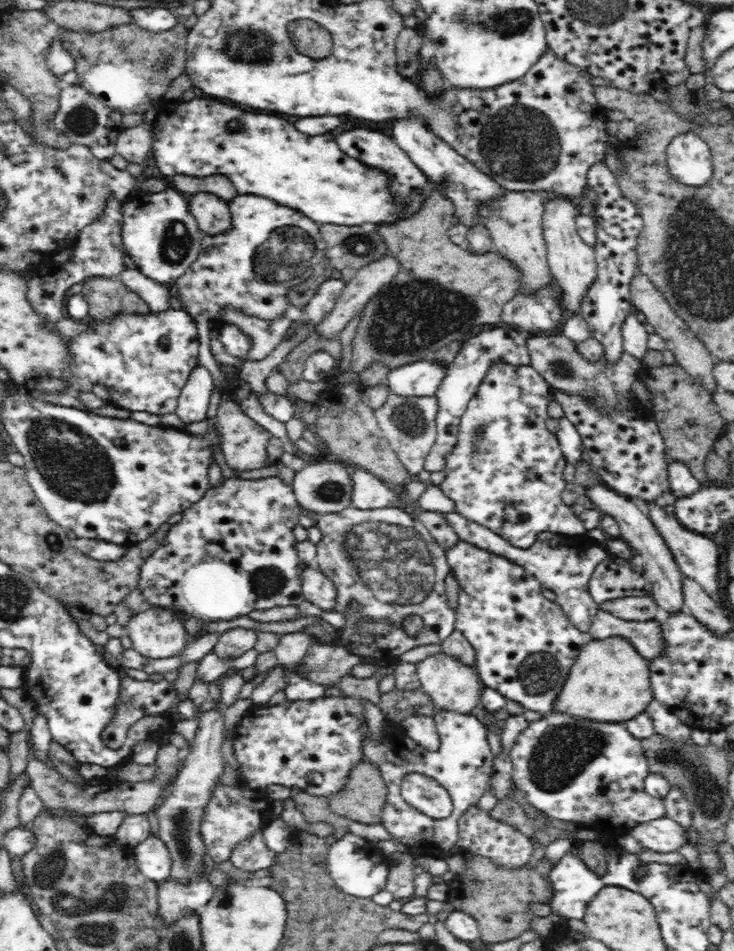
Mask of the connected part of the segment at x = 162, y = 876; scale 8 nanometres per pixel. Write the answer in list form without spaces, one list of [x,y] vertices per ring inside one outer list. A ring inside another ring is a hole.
[[[152,834],[133,849],[135,863],[144,876],[160,883],[169,878],[172,868],[170,851],[160,837]]]

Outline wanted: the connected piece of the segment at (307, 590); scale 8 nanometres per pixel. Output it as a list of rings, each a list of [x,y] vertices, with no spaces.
[[[310,566],[303,579],[302,594],[305,600],[324,611],[332,611],[337,597],[334,583],[320,570]]]

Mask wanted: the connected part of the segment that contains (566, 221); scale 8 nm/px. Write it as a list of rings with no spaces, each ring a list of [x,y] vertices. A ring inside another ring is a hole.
[[[554,196],[545,204],[543,214],[543,238],[547,245],[547,261],[554,283],[563,291],[563,306],[568,308],[568,315],[581,315],[581,305],[586,290],[596,280],[595,248],[580,239],[575,224],[579,214],[576,202]]]

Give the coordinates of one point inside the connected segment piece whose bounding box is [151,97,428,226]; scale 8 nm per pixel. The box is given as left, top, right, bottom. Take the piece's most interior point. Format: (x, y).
(267, 157)

